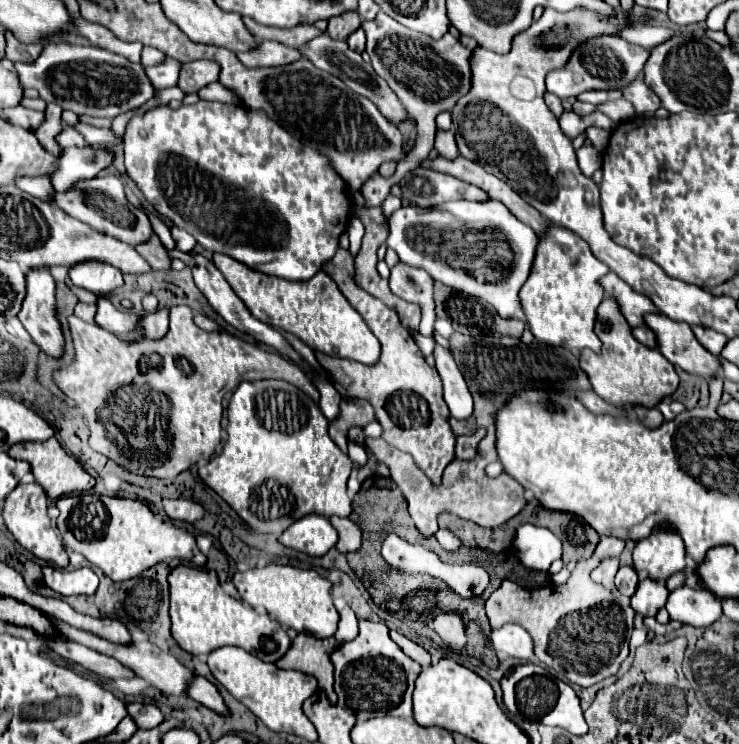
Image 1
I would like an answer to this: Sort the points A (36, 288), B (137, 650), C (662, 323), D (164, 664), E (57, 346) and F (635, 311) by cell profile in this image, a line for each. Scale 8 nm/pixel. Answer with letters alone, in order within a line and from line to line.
A E
B D
C
F

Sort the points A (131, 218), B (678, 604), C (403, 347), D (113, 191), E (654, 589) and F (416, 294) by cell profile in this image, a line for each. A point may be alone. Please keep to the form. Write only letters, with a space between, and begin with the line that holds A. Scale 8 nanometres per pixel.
A D
B
C
E
F

